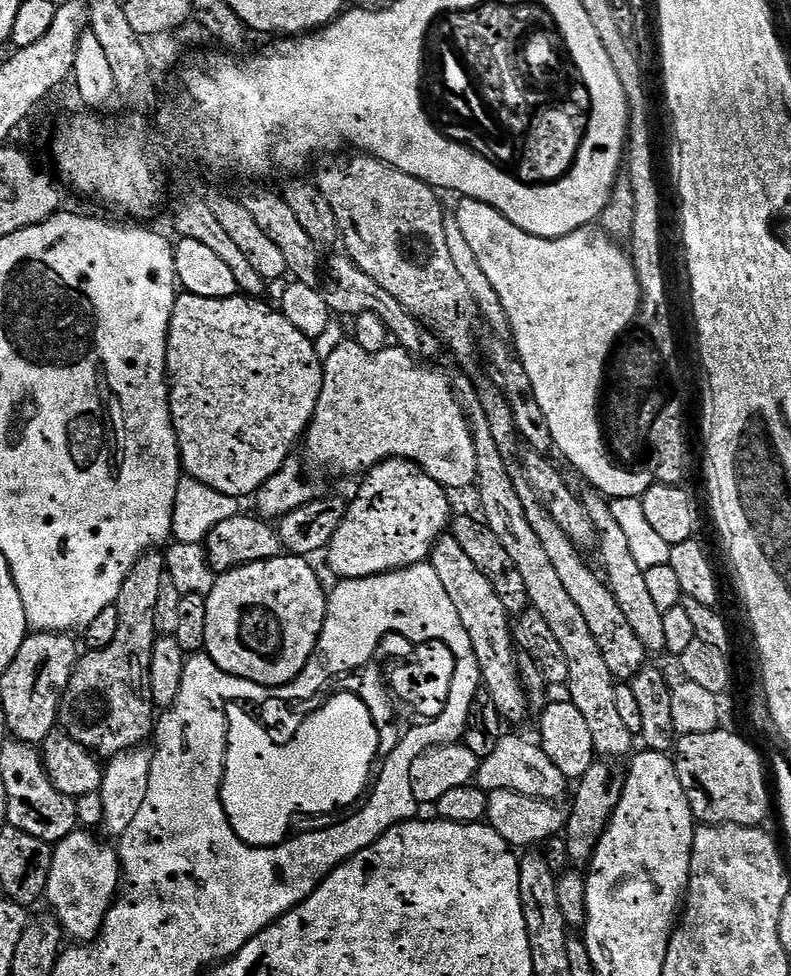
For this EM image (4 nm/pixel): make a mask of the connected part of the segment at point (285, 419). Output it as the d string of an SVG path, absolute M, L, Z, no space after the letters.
M185 291L183 294L177 295L168 327L166 345L168 353L168 401L170 402L172 425L176 431L176 441L180 451L181 469L191 479L210 486L216 492L237 498L255 497L260 487L270 478L274 478L274 474L278 474L278 470L282 470L282 466L293 455L292 447L299 440L301 443L302 437L308 431L308 424L316 412L318 394L322 394L322 382L324 381L324 365L318 358L313 340L306 334L302 334L302 330L298 330L290 322L286 322L286 318L281 314L279 307L272 305L271 308L270 305L263 304L264 302L263 299L243 294L226 298L206 298Z

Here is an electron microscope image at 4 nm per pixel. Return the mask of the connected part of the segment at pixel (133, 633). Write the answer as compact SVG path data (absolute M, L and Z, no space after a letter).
M160 550L147 552L134 566L134 570L123 573L118 584L118 598L114 607L118 610L118 634L114 634L114 642L105 648L88 650L77 659L76 669L60 700L59 727L74 738L86 750L95 752L97 757L111 758L139 748L144 739L151 737L154 725L158 720L158 712L152 702L150 690L150 658L158 639L154 626L154 606L158 602L160 584L166 578L165 553Z

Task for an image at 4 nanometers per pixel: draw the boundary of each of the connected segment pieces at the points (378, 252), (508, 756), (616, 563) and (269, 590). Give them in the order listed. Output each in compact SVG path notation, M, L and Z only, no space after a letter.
M348 155L352 156L334 161L329 168L322 169L314 177L316 187L334 209L334 218L338 218L343 251L366 274L370 274L370 278L374 278L374 282L378 282L382 290L387 290L392 297L398 298L398 302L421 325L434 328L444 339L445 346L452 351L453 358L464 367L461 369L472 370L468 368L482 360L482 344L481 341L476 341L476 323L479 325L482 317L469 287L458 274L453 256L449 253L443 221L446 208L440 205L440 200L436 197L439 196L437 189L425 180L384 164L374 156Z
M511 734L501 736L498 746L494 746L494 754L481 759L474 784L486 793L494 790L514 790L530 798L553 802L563 801L563 796L567 797L570 792L570 780L558 770L539 743L531 744L530 741L519 740Z
M590 492L590 495L583 497L587 513L594 523L598 541L598 553L602 558L602 567L606 583L615 596L615 601L622 609L626 622L634 629L634 634L641 639L642 644L649 653L664 652L666 647L666 634L663 633L664 613L658 610L655 601L651 599L647 591L644 569L638 566L638 562L631 553L630 542L627 541L622 526L614 518L613 510L609 499L597 492Z
M281 554L273 560L263 560L217 575L206 597L206 634L203 651L223 672L258 686L281 688L296 680L306 666L310 654L324 629L328 592L320 576L302 556Z

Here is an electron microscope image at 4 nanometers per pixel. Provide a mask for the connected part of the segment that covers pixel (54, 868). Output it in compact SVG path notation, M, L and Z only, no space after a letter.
M77 830L52 849L46 901L51 915L76 942L91 942L100 933L104 919L122 888L122 869L117 849L95 840L88 830Z

